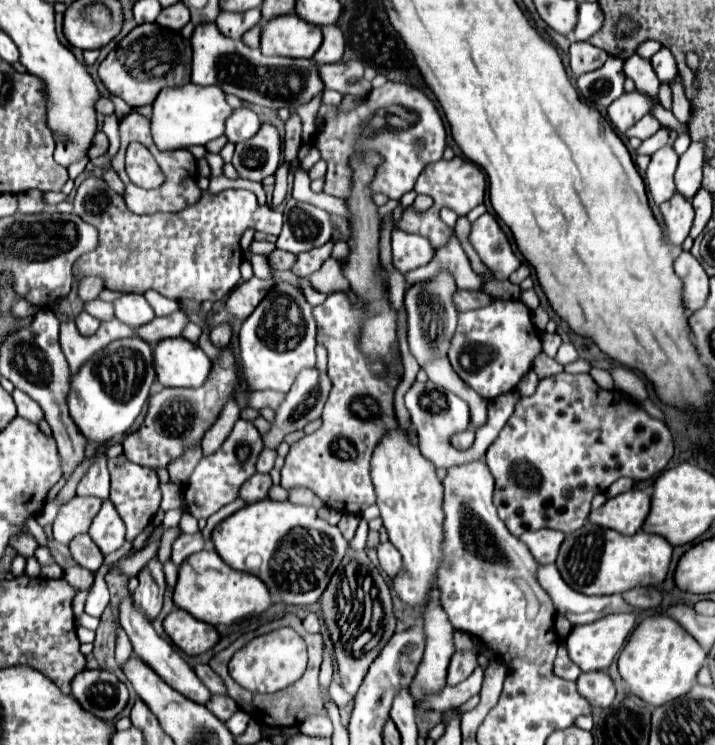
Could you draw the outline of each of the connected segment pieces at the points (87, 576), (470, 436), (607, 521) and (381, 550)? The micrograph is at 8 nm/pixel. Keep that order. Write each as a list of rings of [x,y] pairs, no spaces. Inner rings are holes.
[[[72,566],[72,568],[68,568],[68,570],[64,572],[64,580],[66,580],[68,584],[72,582],[72,586],[74,586],[78,592],[82,592],[82,590],[88,590],[88,588],[94,584],[94,574],[92,574],[90,570],[82,568],[82,566]]]
[[[472,428],[452,436],[452,446],[458,448],[458,450],[468,450],[472,446],[472,442],[474,442],[474,430]]]
[[[628,490],[610,498],[602,508],[590,512],[590,522],[618,530],[620,534],[636,534],[650,512],[650,496],[642,490]]]
[[[380,542],[378,544],[378,560],[380,560],[380,568],[392,578],[398,574],[398,570],[402,568],[402,556],[398,552],[398,548],[392,542]]]

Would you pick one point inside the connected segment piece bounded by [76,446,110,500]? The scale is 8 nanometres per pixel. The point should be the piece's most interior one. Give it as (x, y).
(96, 482)

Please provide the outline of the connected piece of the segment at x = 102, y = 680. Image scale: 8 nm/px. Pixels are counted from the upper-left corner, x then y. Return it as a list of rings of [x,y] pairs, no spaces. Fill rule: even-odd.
[[[86,668],[72,680],[72,696],[86,712],[102,720],[112,720],[124,710],[128,688],[112,672]]]

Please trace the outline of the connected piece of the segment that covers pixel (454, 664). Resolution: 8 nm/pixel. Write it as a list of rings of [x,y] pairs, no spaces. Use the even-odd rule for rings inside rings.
[[[456,652],[450,660],[450,666],[448,666],[448,676],[446,676],[446,684],[448,686],[456,686],[460,684],[462,680],[466,680],[474,668],[478,666],[478,660],[472,652]]]

